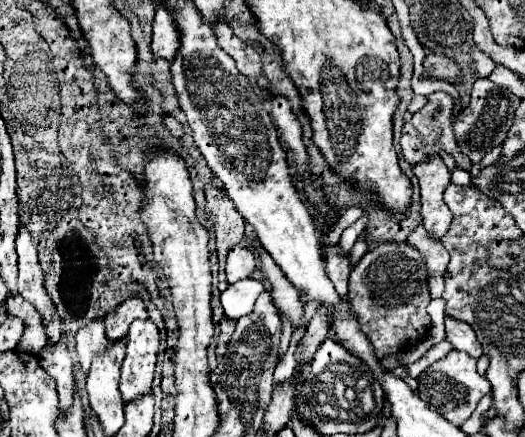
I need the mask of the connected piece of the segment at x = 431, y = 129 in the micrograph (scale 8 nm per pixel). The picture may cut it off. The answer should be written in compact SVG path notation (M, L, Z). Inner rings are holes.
M434 92L428 96L428 104L418 110L410 122L404 124L402 128L402 138L400 138L400 146L402 146L402 154L406 158L408 164L416 166L420 162L426 162L428 158L432 158L434 154L450 154L456 160L456 166L462 170L470 170L470 160L456 148L454 142L454 134L452 134L452 112L454 112L454 98L446 92Z

